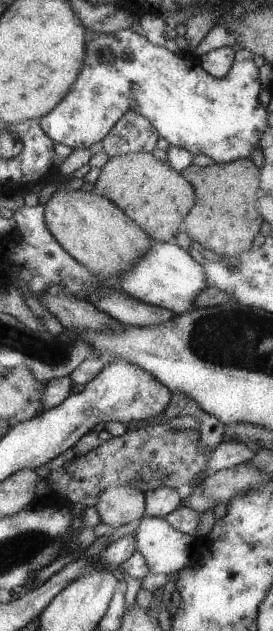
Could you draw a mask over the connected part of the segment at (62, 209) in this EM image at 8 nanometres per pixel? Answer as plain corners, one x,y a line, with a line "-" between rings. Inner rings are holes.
58,190
44,205
44,220
60,246
96,276
114,280
152,248
152,238
136,222
111,200
94,192

